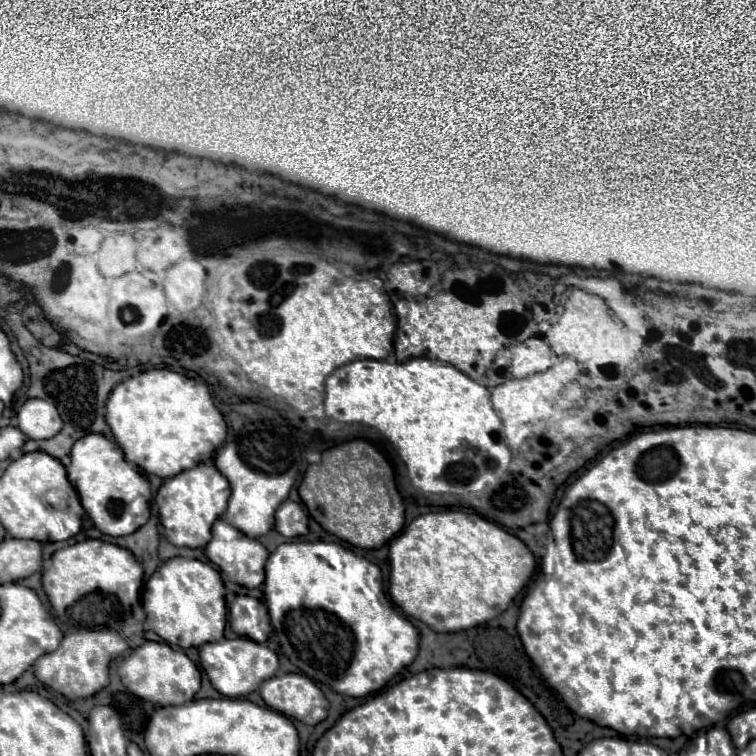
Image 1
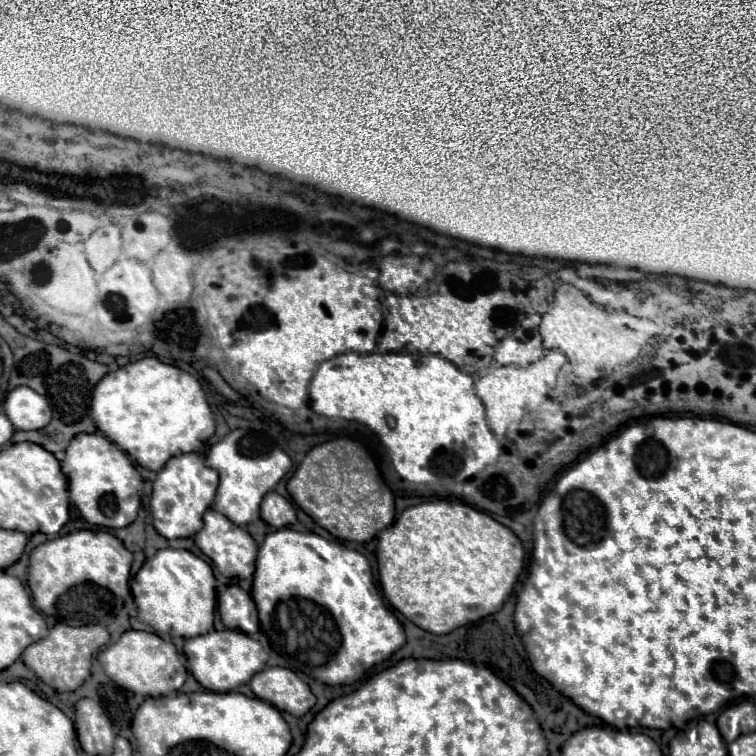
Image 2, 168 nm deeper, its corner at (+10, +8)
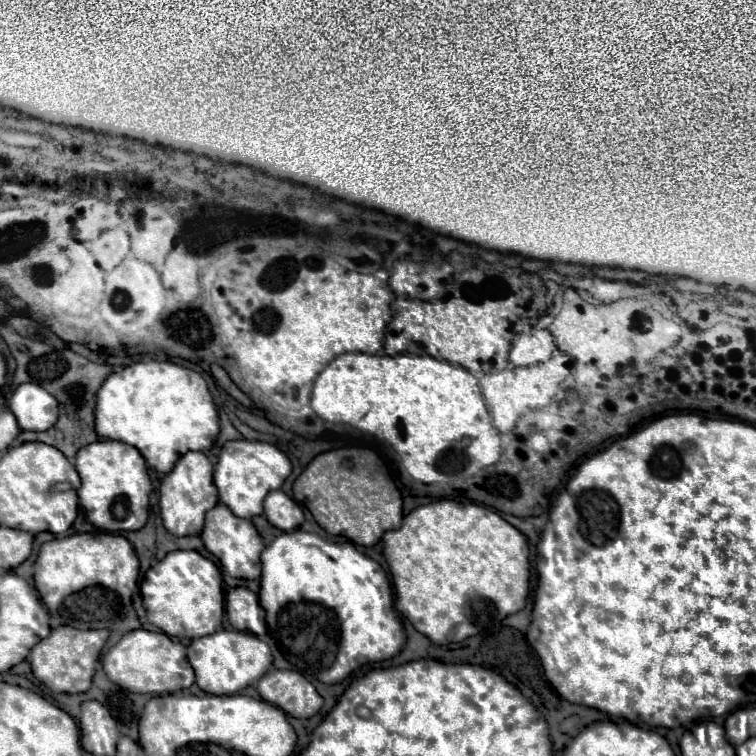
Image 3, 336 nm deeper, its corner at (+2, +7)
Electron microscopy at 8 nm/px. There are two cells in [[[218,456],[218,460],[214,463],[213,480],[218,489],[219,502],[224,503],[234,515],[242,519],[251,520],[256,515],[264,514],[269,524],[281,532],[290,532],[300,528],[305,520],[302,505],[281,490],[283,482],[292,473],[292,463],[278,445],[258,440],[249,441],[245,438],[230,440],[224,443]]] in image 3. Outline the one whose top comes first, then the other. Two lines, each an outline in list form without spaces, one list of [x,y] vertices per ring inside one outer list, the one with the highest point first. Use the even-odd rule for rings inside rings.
[[[230,440],[224,443],[214,463],[213,480],[218,489],[219,502],[229,510],[249,519],[264,514],[264,499],[270,491],[281,488],[292,473],[292,463],[278,445],[258,440]]]
[[[281,488],[270,491],[264,499],[264,516],[281,532],[290,532],[304,523],[302,505],[284,493]]]

